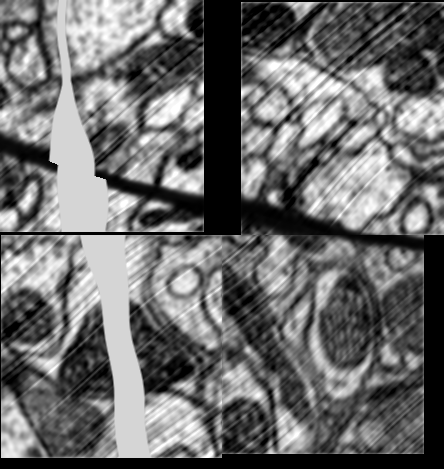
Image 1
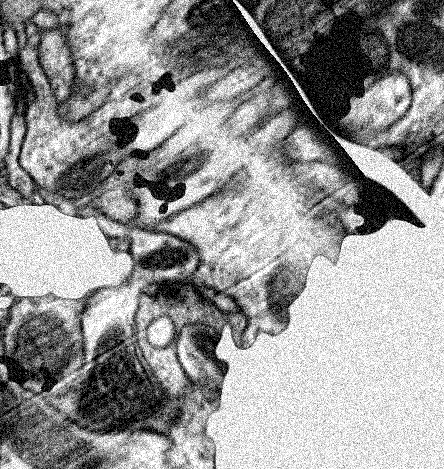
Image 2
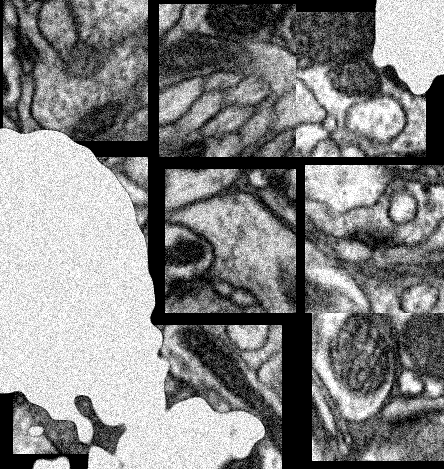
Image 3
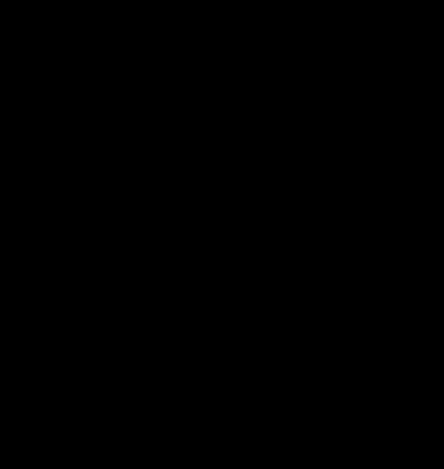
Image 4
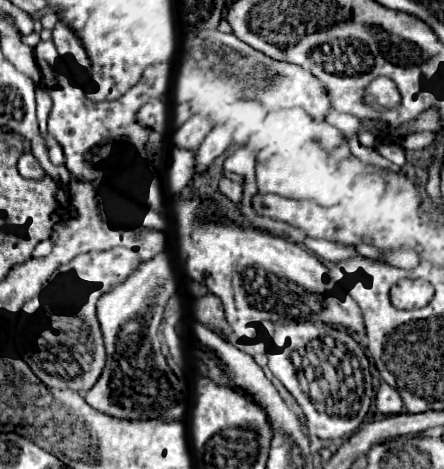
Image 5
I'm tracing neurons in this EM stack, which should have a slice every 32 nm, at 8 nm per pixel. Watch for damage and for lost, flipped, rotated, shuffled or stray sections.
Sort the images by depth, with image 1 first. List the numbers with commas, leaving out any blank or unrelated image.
1, 3, 2, 5

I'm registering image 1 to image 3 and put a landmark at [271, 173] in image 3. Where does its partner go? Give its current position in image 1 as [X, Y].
[286, 193]

